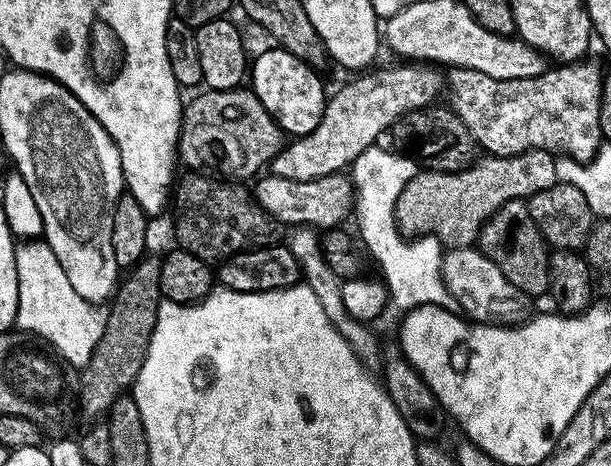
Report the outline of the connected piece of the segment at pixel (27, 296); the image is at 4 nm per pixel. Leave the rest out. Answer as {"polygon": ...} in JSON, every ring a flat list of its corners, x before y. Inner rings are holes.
{"polygon":[[43,241,21,242,16,248,16,268,18,269,16,327,37,340,45,339,53,347,51,350,65,364,68,362,77,369,87,367,104,332,105,312,99,306,78,297,78,293,74,293,74,285,70,285,66,273,62,273,58,257,54,257,48,244]]}

